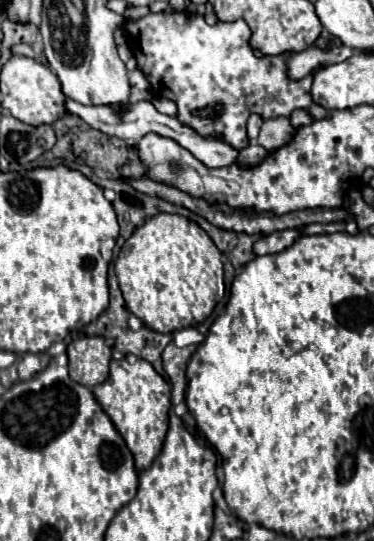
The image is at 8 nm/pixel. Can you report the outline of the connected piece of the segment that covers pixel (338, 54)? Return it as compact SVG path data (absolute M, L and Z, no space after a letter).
M329 46L329 48L307 48L303 52L297 52L293 56L287 58L287 72L291 80L301 80L305 78L311 70L319 68L319 66L329 66L335 62L343 62L349 56L353 56L355 50L347 48L347 46Z

